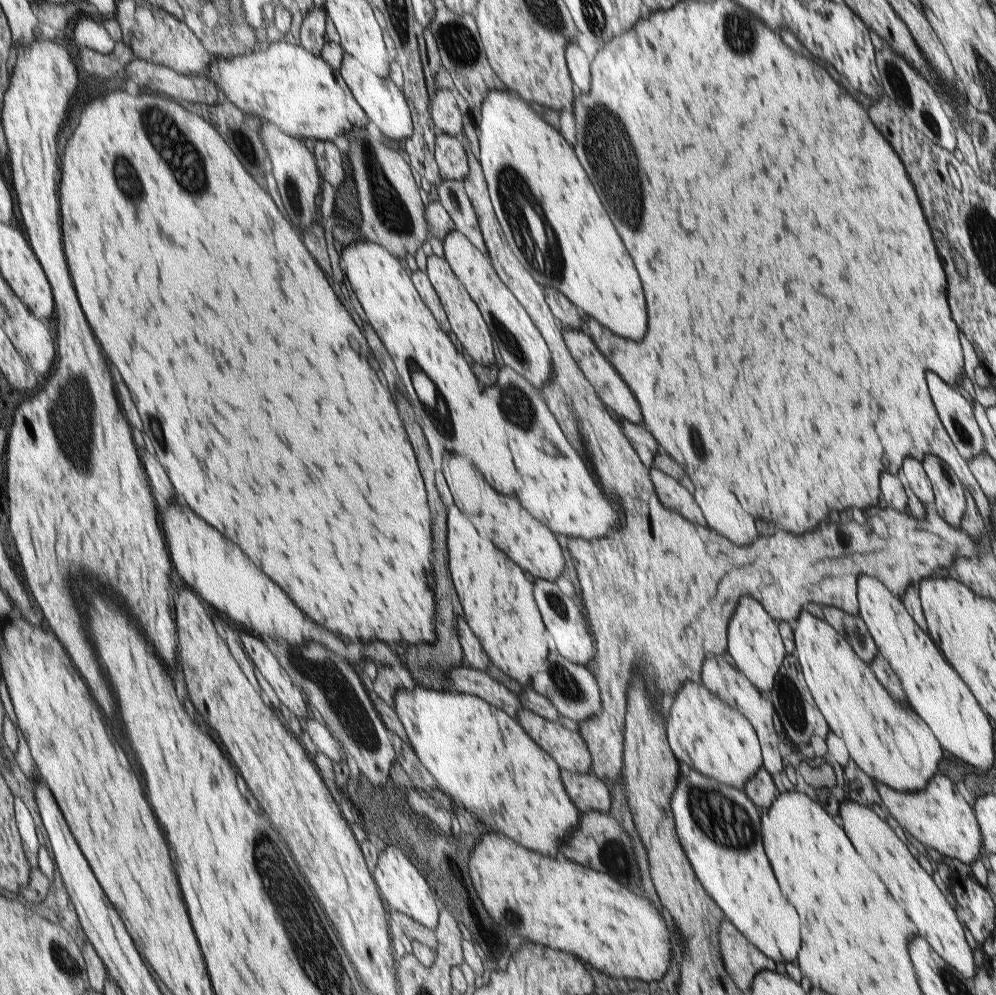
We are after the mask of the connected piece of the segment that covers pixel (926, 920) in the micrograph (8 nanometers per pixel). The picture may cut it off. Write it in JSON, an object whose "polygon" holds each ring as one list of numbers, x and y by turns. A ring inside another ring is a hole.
{"polygon":[[845,800,842,806,842,828,846,836,852,840,858,854,864,858,864,862,882,878,894,900,904,908,908,918,912,918,918,936,924,938,932,949,950,966,954,966,960,974,970,979,974,976,974,960,972,960,972,948,968,945,965,931,957,918,954,908,948,904,940,888,936,886,930,875,910,854,907,846,894,834,894,830,874,814,874,810,866,808,857,802]]}

